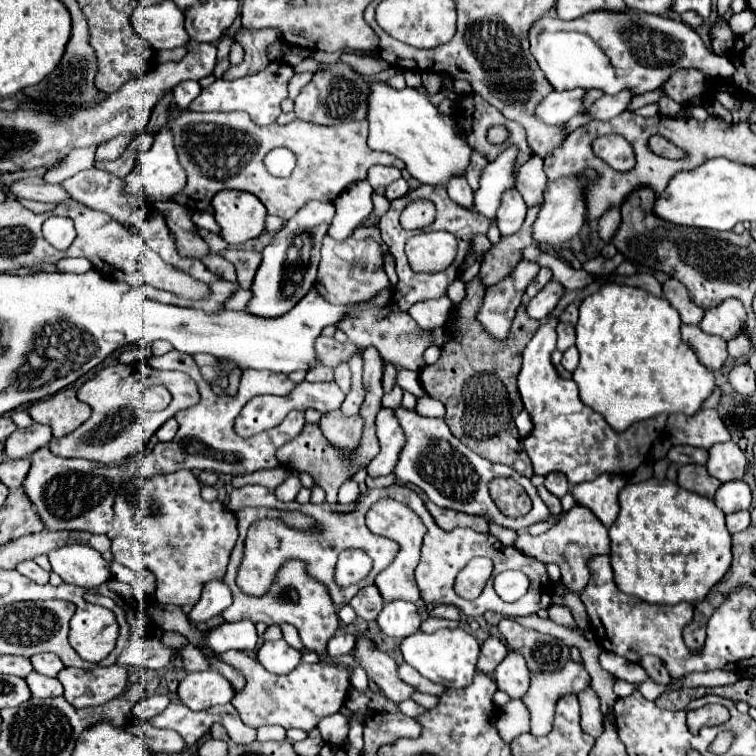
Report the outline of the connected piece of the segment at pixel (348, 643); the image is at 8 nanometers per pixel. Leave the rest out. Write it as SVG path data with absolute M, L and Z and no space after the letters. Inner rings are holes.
M353 634L333 636L329 640L329 646L327 646L327 650L329 650L331 656L345 656L345 654L353 652L353 648L355 648L355 636Z

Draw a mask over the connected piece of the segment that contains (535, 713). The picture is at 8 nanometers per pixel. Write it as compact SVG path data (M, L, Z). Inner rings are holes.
M569 660L561 670L533 674L531 688L525 694L525 706L531 712L531 734L545 736L553 724L555 702L563 694L577 694L589 686L589 674L583 664Z

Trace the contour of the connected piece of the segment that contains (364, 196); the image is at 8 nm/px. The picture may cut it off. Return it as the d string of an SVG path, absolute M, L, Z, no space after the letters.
M367 180L351 184L343 194L335 198L335 218L329 226L329 236L339 238L339 241L349 238L357 226L363 224L371 214L371 194L373 188Z

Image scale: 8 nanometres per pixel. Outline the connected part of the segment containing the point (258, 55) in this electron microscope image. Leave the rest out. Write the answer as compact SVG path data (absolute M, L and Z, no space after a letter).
M241 26L235 34L235 40L243 46L245 55L240 64L231 66L224 73L225 80L235 80L265 69L270 62L267 58L267 49L281 40L281 30L277 28L249 30Z

